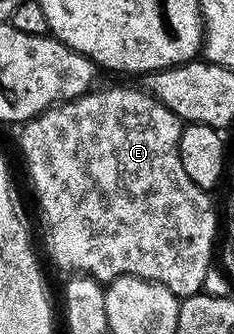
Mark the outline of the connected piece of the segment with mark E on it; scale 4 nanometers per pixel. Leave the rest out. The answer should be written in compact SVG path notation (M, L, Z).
M110 85L107 89L91 88L89 93L85 93L82 97L77 97L74 101L63 101L60 105L54 105L50 109L46 109L39 117L33 117L21 126L22 134L18 137L18 145L22 148L22 157L26 160L26 169L30 172L30 181L34 184L34 193L38 196L38 205L42 208L42 213L46 216L46 229L50 232L50 249L54 252L54 261L62 269L71 269L69 272L74 275L89 275L95 277L97 281L109 283L115 281L117 277L139 277L145 281L155 281L164 287L168 287L168 291L172 291L180 299L192 296L195 293L203 292L206 276L212 271L210 260L214 257L214 236L218 233L218 217L214 214L214 205L210 202L211 194L200 188L192 179L188 179L188 171L184 171L184 163L180 159L180 135L184 128L184 122L164 105L162 101L157 101L151 93L147 93L145 88L138 87L133 89L130 85Z

